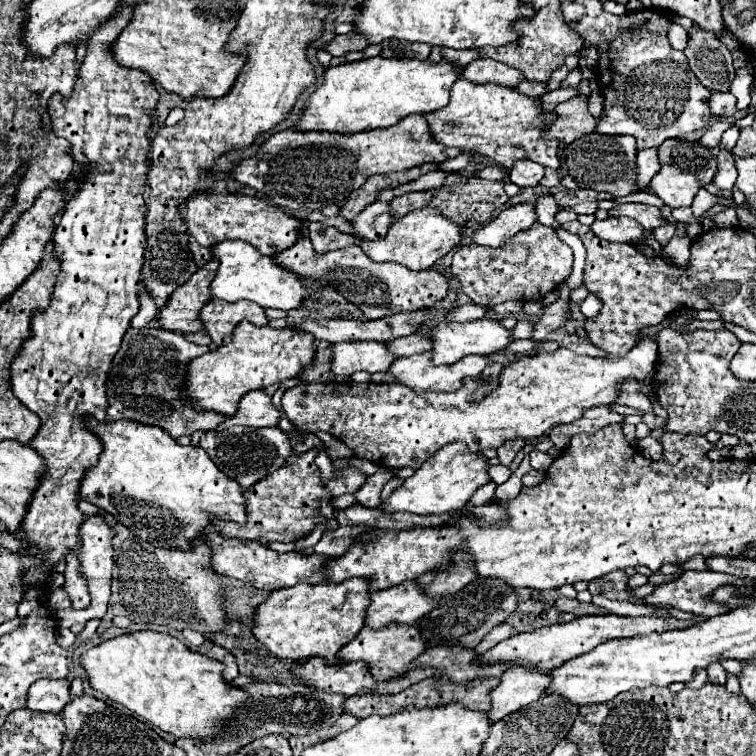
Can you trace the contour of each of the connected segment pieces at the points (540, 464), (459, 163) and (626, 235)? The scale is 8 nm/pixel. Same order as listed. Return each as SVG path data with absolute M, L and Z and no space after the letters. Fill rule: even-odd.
M533 450L529 456L531 456L531 466L533 466L535 470L541 470L541 472L547 472L547 468L549 468L551 462L553 462L551 456L547 456L547 454L543 454L543 452L537 452L537 450Z
M463 150L457 158L453 158L453 160L445 160L445 162L441 162L437 168L439 170L443 170L443 172L459 172L459 170L463 170L469 162L473 160L473 152L467 152L467 150Z
M607 218L607 220L595 220L591 224L593 232L599 238L611 240L611 242L641 242L645 238L645 228L639 222L633 222L631 218Z

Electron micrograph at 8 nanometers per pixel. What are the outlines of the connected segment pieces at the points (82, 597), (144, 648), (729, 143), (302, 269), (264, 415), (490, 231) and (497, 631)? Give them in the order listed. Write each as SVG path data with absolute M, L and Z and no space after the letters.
M79 548L73 550L73 554L65 556L67 570L65 570L65 590L71 596L73 608L87 608L89 606L89 590L87 590L87 580L81 572L81 560L79 560Z
M133 632L107 640L81 656L91 686L143 716L175 738L207 740L219 736L231 722L247 692L223 678L223 664L191 652L181 640L161 632Z
M731 126L725 134L723 134L723 140L721 140L721 144L719 144L719 148L715 148L715 152L719 152L721 148L727 148L727 150L733 150L733 146L735 146L735 142L737 142L737 138L739 138L739 128L737 126Z
M301 236L295 246L275 256L275 262L299 276L317 282L319 286L331 286L351 300L367 320L387 318L399 312L413 312L423 308L433 308L439 300L447 296L449 284L437 268L413 272L401 264L377 264L369 260L359 246L349 246L337 250L337 254L317 254L307 236Z
M253 390L249 394L245 394L245 398L241 398L239 402L239 410L235 416L227 418L219 428L225 430L233 424L241 424L241 426L253 426L253 428L265 428L265 426L277 426L279 424L279 410L271 404L271 396L267 396L263 390Z
M521 202L521 204L501 210L487 226L483 226L481 230L477 230L473 234L473 242L491 246L491 248L501 246L507 238L511 238L513 234L517 234L537 222L535 204L537 202Z
M503 622L501 626L497 626L497 628L493 628L485 638L483 638L483 642L475 648L479 654L483 654L485 650L491 650L493 646L497 646L499 642L503 642L503 640L507 640L507 638L511 638L511 636L515 636L517 634L517 630L511 626L511 624L507 624L507 622Z

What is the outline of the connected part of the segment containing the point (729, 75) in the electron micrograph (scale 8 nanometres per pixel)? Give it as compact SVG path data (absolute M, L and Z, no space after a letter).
M691 28L689 44L685 48L685 56L689 60L689 68L695 72L699 82L713 92L727 92L733 78L733 58L727 46L705 30Z

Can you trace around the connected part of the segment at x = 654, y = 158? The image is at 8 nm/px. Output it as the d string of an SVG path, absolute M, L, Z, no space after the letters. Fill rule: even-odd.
M647 148L647 150L639 150L637 154L637 178L639 178L639 186L645 186L661 168L659 162L659 150Z

